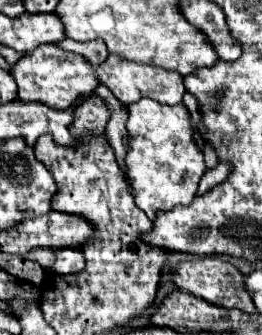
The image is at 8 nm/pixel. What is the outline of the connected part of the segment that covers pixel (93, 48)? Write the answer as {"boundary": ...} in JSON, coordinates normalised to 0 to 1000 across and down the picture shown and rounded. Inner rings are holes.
{"boundary":[[[240,113],[240,119],[218,125],[218,131],[225,131],[233,143],[248,143],[248,149],[271,149],[271,155],[286,155],[286,161],[309,161],[347,197],[385,197],[385,191],[408,179],[408,167],[416,167],[393,119],[286,125],[286,119],[271,119],[271,113]]]}

